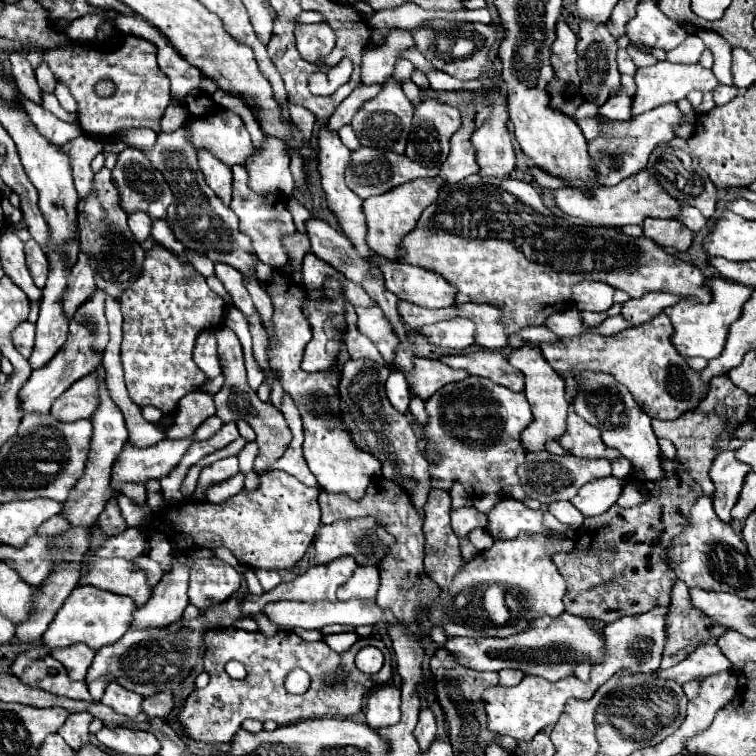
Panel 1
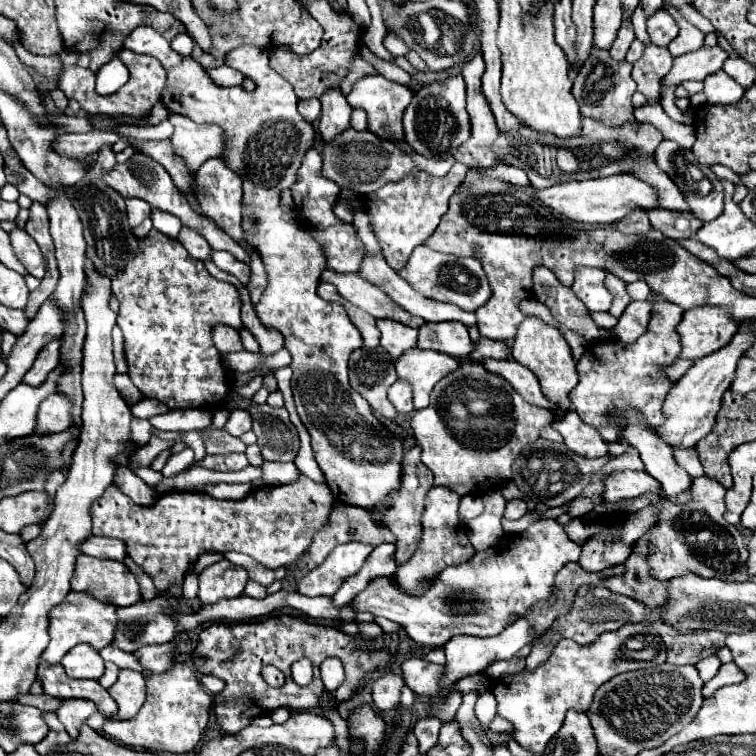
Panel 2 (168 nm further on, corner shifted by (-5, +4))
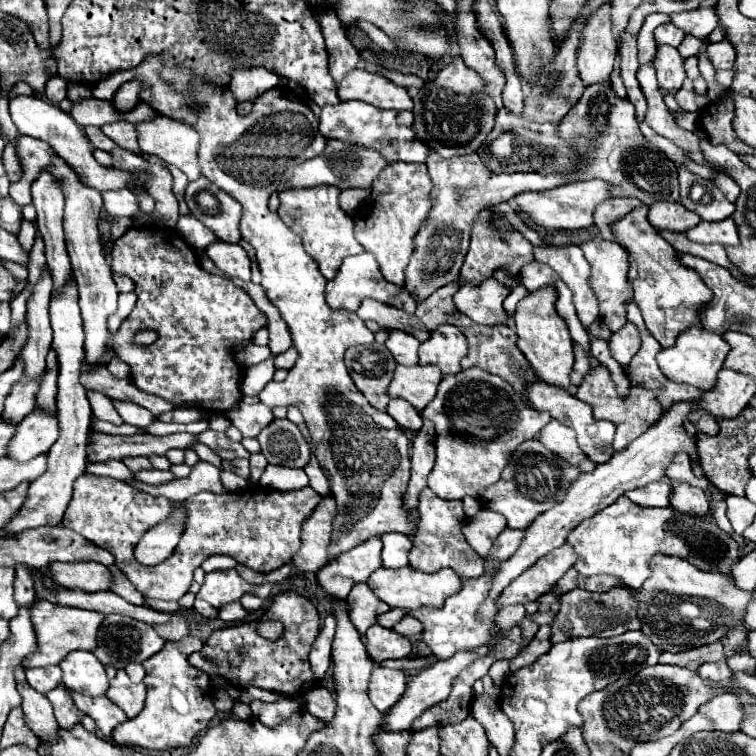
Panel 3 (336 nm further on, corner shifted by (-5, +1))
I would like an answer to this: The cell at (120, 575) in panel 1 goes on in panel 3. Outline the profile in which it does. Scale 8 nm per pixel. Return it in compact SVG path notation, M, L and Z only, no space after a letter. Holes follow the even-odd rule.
M53 562L53 580L63 588L75 588L83 592L103 592L113 584L113 576L107 566L99 562Z

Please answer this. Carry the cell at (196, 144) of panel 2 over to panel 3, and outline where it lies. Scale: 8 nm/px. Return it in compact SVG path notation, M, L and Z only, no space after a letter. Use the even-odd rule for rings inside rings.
M157 116L151 122L137 124L139 148L145 154L153 154L167 164L177 166L189 180L197 180L199 172L199 134L193 126L177 122L173 118Z

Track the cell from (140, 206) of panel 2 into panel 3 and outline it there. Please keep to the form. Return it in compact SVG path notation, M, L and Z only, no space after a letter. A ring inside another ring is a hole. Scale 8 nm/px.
M111 190L103 192L105 210L113 218L135 218L139 214L139 200L131 190Z

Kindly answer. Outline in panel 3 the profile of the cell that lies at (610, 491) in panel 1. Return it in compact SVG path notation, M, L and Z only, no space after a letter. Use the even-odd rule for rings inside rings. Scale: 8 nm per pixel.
M663 478L663 480L651 482L649 486L629 490L629 494L625 494L625 496L631 502L641 504L641 506L659 506L659 508L663 508L663 506L669 506L669 494L671 494L669 480Z

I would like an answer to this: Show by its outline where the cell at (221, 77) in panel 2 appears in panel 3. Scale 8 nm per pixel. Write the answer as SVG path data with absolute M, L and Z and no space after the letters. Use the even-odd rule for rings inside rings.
M263 66L239 68L235 70L235 74L231 74L229 82L229 90L239 102L255 100L259 94L275 86L279 86L279 78L271 70L265 70Z

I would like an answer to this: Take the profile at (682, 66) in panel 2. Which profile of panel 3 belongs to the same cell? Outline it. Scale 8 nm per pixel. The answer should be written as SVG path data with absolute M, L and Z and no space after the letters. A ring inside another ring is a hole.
M723 40L723 42L707 46L707 58L711 60L711 64L717 70L733 68L733 64L735 64L735 50L733 50L733 46L727 40Z

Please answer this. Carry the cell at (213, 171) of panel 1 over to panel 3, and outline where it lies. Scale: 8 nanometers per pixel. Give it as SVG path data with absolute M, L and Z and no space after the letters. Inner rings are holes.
M205 176L189 182L185 192L185 202L193 216L197 216L221 242L237 244L241 240L239 220L241 204L225 194L219 186L213 186Z

